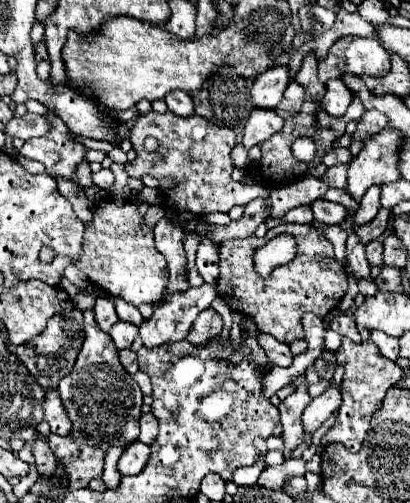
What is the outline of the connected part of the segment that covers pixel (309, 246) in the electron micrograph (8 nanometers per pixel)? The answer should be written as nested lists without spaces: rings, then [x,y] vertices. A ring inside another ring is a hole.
[[[287,222],[271,228],[263,238],[249,236],[245,240],[221,242],[219,268],[219,296],[229,304],[229,308],[255,318],[261,332],[271,334],[285,344],[291,344],[293,340],[301,340],[305,336],[301,324],[301,316],[305,312],[313,312],[319,318],[325,318],[333,308],[339,306],[341,298],[347,292],[347,272],[331,256],[331,242],[327,240],[325,232],[313,224]],[[283,232],[291,232],[297,238],[297,256],[293,262],[277,266],[269,278],[261,278],[255,272],[253,254],[259,246],[267,244],[271,238]]]

